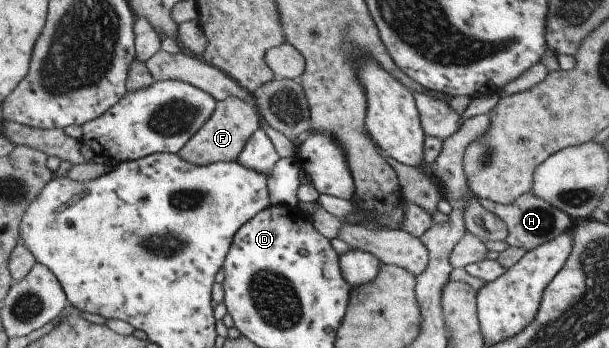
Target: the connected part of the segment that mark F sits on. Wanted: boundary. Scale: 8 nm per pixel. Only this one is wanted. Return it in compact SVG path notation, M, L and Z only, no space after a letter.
M229 97L227 100L218 101L212 118L201 127L201 130L177 154L183 160L194 165L237 161L248 140L262 128L261 122L262 118L255 104L237 97Z

